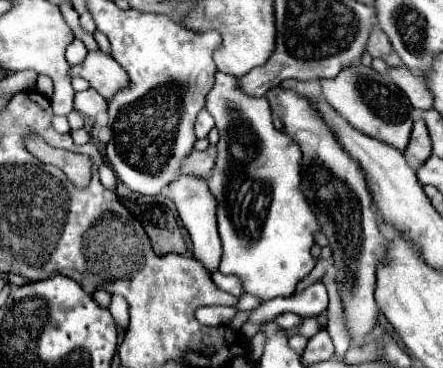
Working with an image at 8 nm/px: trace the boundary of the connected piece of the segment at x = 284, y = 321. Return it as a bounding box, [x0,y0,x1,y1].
[273,313,303,329]

